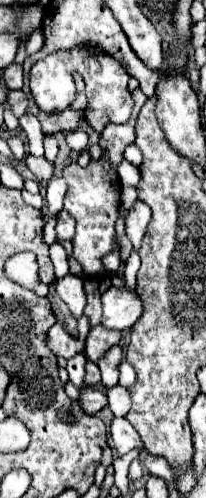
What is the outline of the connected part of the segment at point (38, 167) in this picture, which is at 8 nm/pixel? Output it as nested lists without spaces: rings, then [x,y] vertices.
[[[28,154],[24,162],[26,162],[28,170],[30,170],[40,182],[48,182],[48,180],[54,176],[54,164],[48,162],[46,158],[36,158],[36,156]]]

